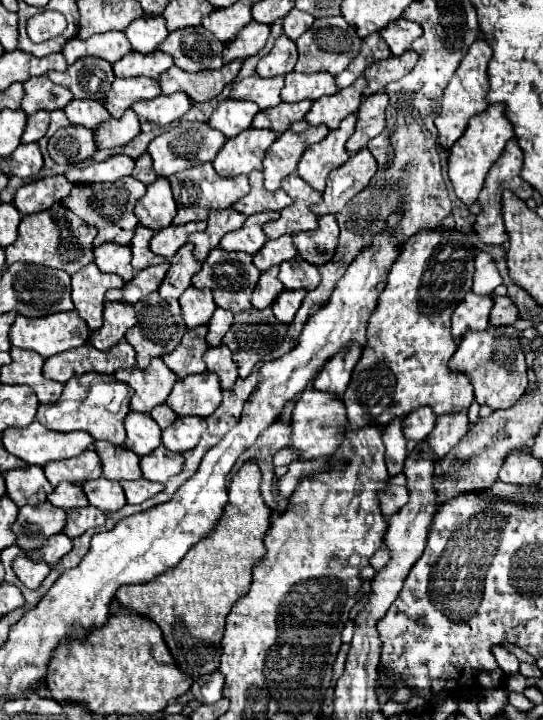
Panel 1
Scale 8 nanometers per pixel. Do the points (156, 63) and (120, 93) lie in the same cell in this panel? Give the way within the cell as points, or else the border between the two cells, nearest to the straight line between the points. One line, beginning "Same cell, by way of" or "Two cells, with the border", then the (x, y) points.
Two cells, with the border (116, 78), (127, 79), (134, 77), (147, 77), (152, 78), (153, 80), (158, 80)

